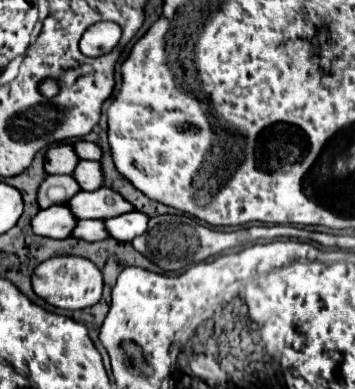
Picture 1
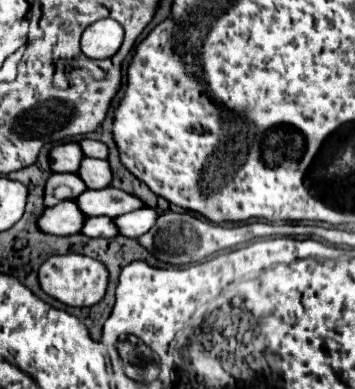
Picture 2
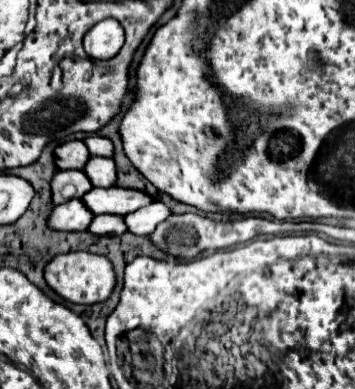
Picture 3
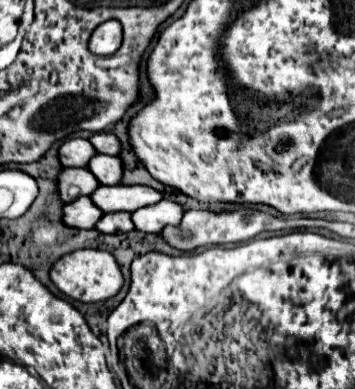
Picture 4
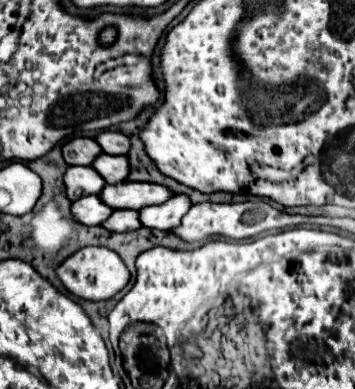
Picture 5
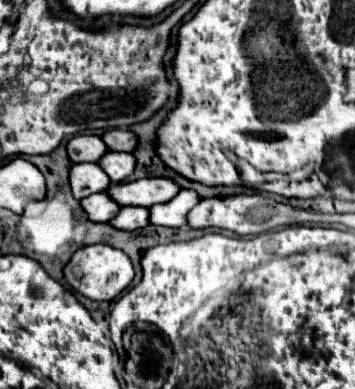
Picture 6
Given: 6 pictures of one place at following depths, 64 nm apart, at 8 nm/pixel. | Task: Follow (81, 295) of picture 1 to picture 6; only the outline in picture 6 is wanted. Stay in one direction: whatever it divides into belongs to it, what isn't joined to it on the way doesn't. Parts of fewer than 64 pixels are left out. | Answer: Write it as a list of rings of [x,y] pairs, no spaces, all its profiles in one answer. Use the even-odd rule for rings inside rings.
[[[90,244],[76,250],[76,254],[70,258],[70,262],[64,268],[66,282],[70,282],[74,290],[78,290],[90,300],[112,300],[116,294],[120,294],[124,288],[130,286],[134,274],[136,272],[128,254],[108,244]]]

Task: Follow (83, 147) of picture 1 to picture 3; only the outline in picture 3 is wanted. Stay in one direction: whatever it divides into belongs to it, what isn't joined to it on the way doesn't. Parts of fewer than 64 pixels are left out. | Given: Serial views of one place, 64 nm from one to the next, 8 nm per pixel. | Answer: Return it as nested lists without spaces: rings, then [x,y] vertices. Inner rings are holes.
[[[92,134],[92,136],[88,136],[84,140],[84,144],[88,146],[88,150],[90,150],[92,156],[104,156],[104,158],[112,158],[114,156],[114,144],[112,144],[110,138]]]

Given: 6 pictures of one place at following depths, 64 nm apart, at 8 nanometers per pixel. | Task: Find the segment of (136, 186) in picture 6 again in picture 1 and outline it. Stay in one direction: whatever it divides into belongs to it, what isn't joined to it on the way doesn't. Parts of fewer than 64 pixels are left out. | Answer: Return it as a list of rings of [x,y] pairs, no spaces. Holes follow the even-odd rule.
[[[110,188],[78,192],[68,202],[68,206],[72,206],[72,212],[76,212],[76,218],[96,218],[96,220],[108,220],[134,210],[134,206],[126,198],[122,198],[118,192]]]

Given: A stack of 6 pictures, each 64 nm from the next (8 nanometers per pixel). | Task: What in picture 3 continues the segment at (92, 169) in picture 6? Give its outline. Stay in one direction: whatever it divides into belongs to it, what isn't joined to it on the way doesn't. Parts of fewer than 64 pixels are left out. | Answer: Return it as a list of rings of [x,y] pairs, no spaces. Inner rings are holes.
[[[58,170],[52,178],[52,202],[64,204],[72,198],[82,198],[94,186],[82,170]]]

